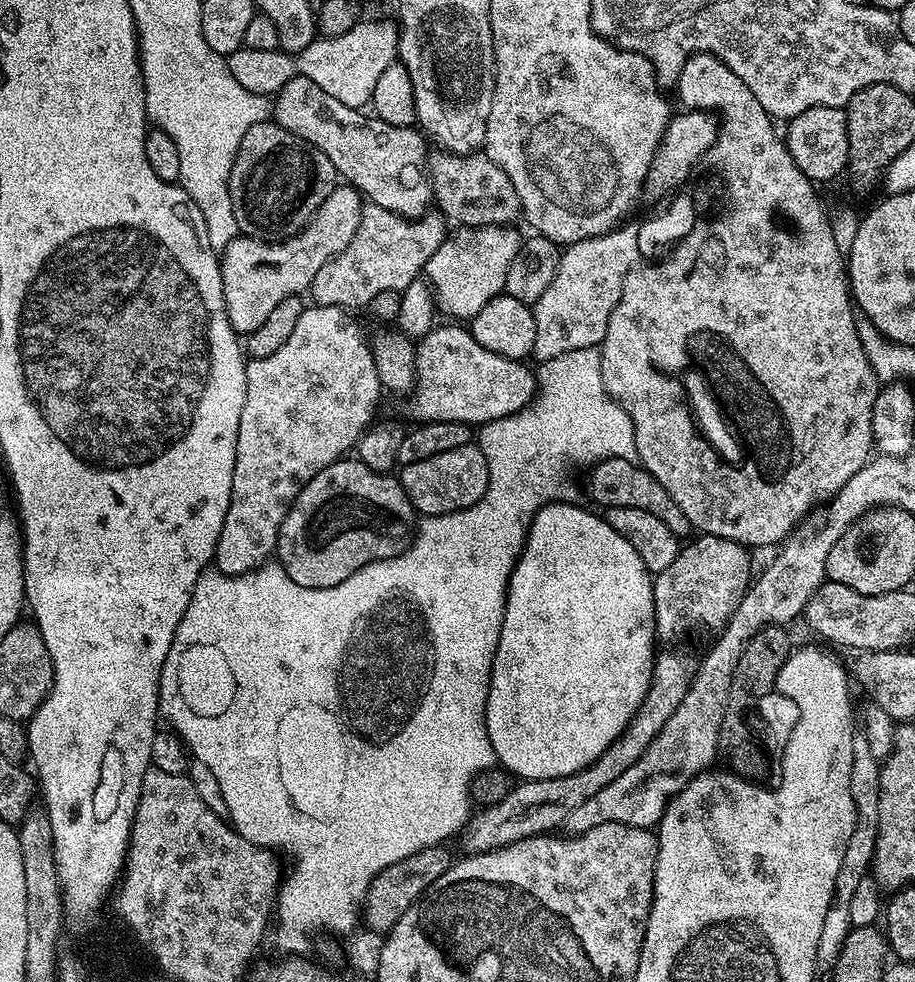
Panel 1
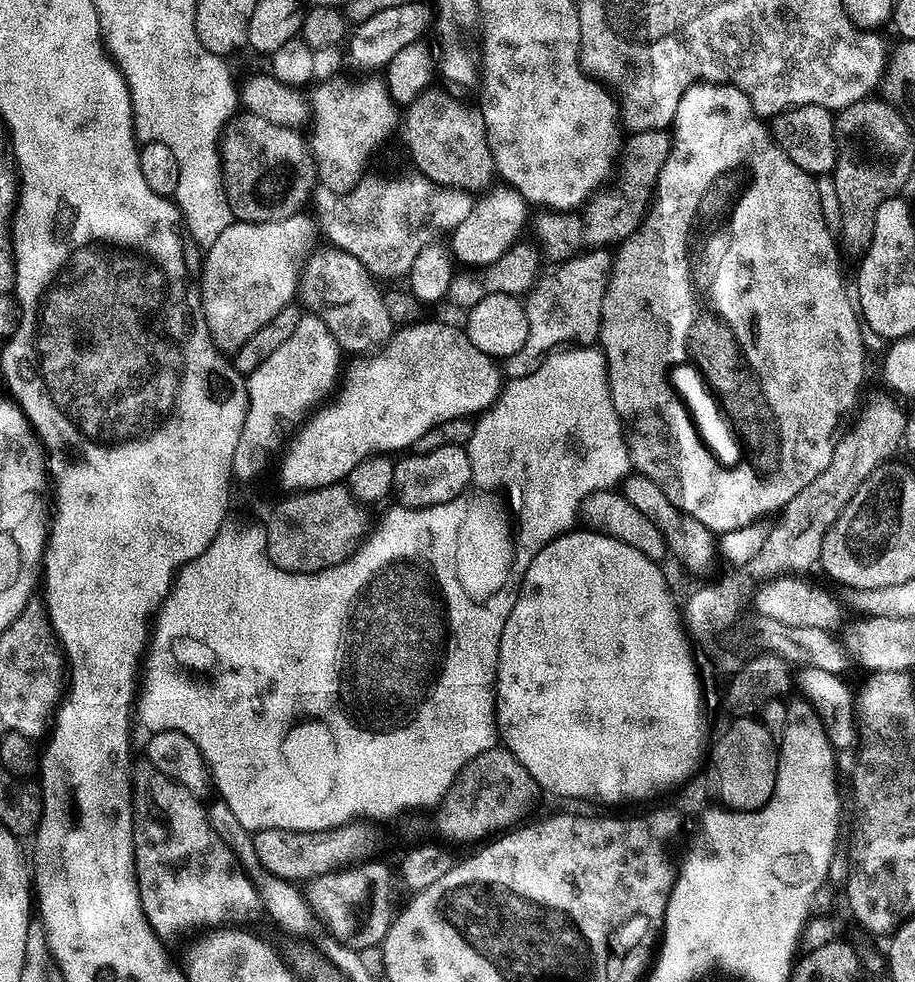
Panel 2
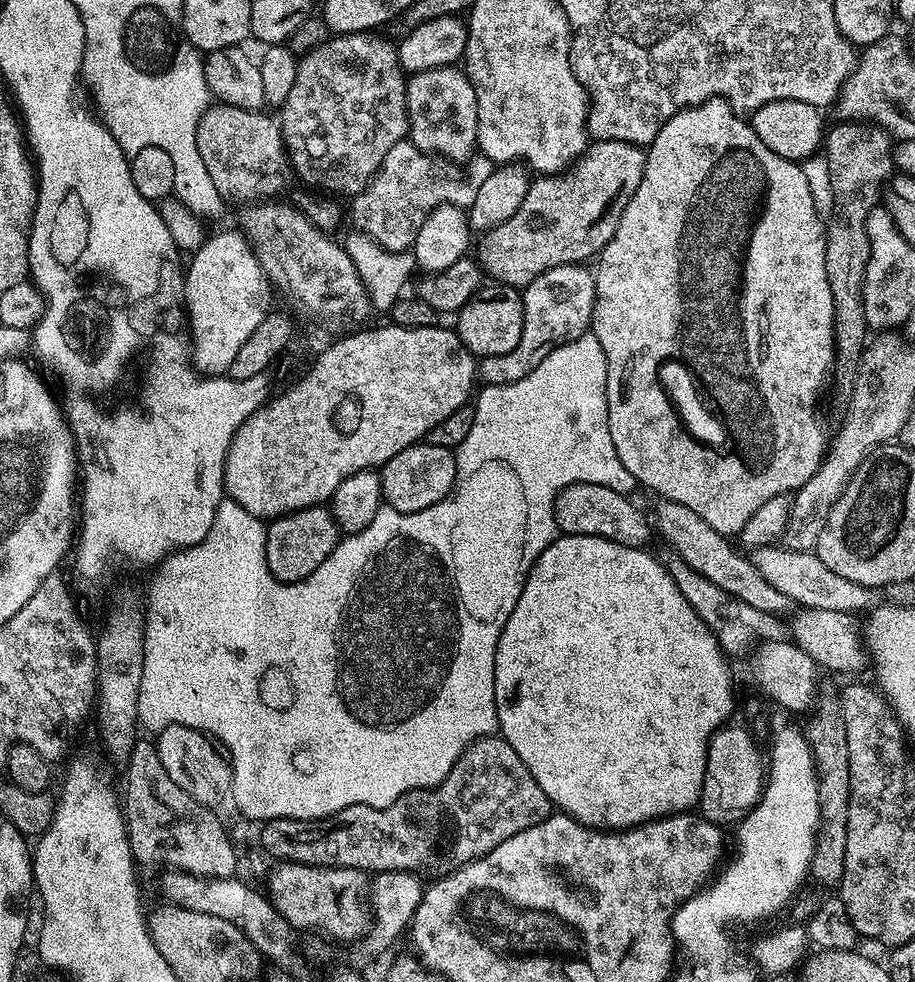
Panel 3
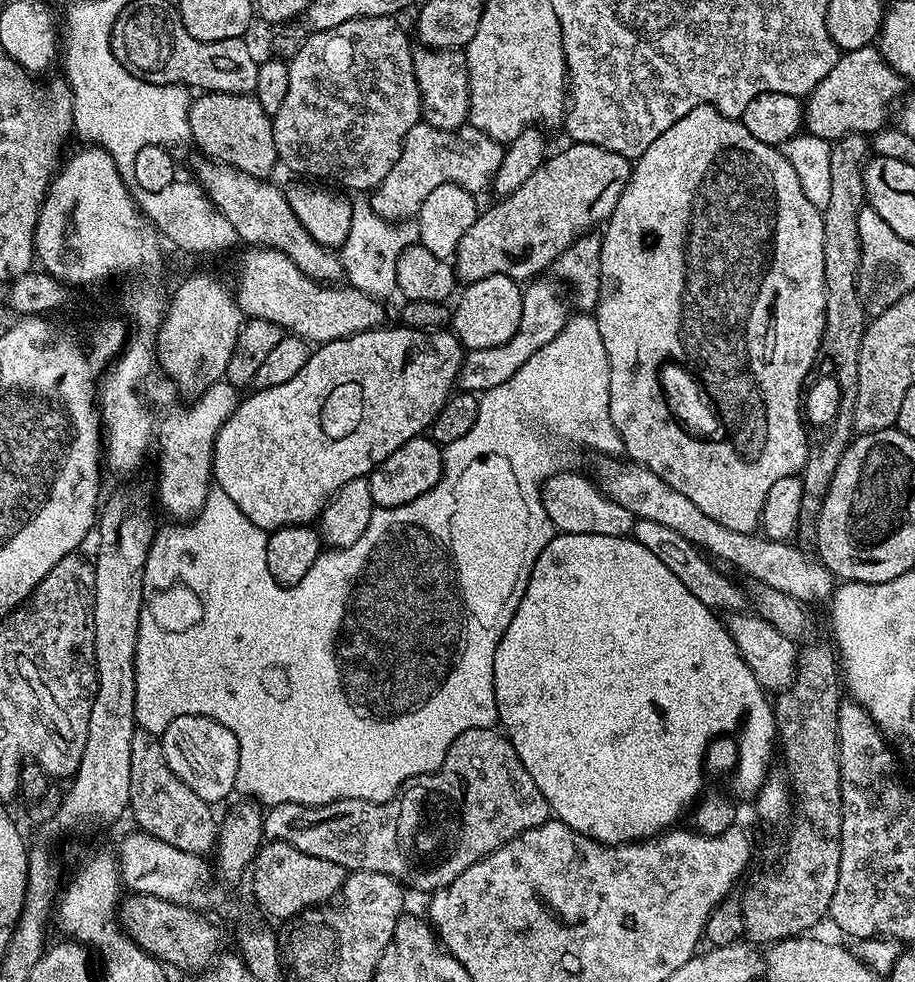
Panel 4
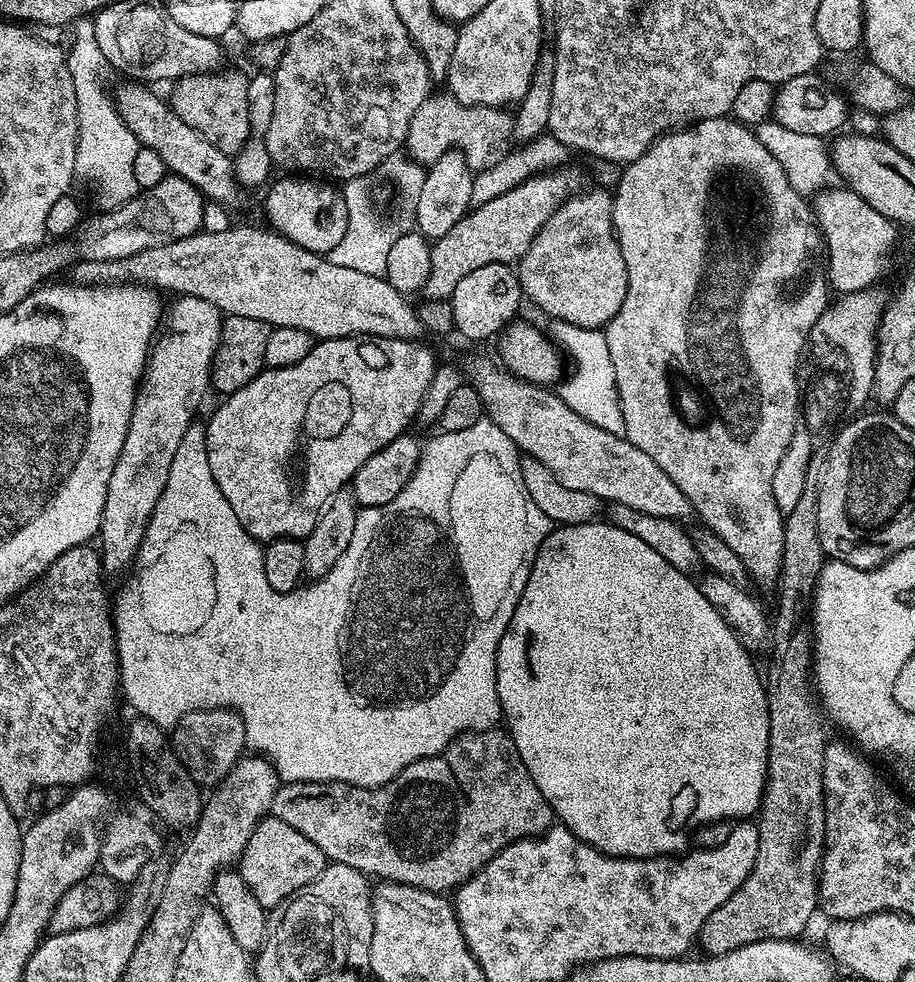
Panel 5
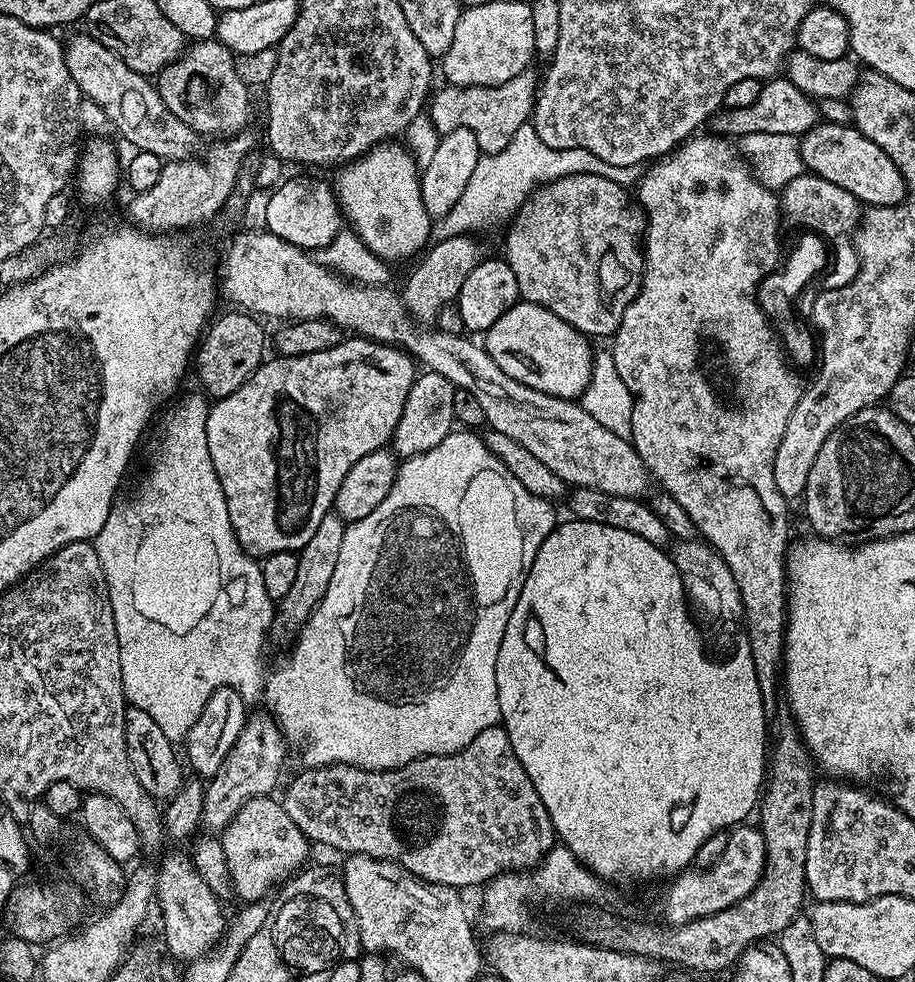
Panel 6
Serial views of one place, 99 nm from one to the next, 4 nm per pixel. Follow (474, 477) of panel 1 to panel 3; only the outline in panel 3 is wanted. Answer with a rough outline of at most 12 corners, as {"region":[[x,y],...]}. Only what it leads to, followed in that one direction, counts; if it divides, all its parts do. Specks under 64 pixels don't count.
{"region":[[411,444],[379,469],[383,503],[417,512],[456,487],[456,454]]}

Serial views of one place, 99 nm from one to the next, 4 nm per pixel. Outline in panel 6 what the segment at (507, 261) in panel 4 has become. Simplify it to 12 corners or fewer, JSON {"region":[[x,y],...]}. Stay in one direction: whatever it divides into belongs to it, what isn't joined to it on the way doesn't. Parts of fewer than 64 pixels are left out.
{"region":[[468,234],[437,240],[402,287],[413,317],[455,301],[482,259]]}

